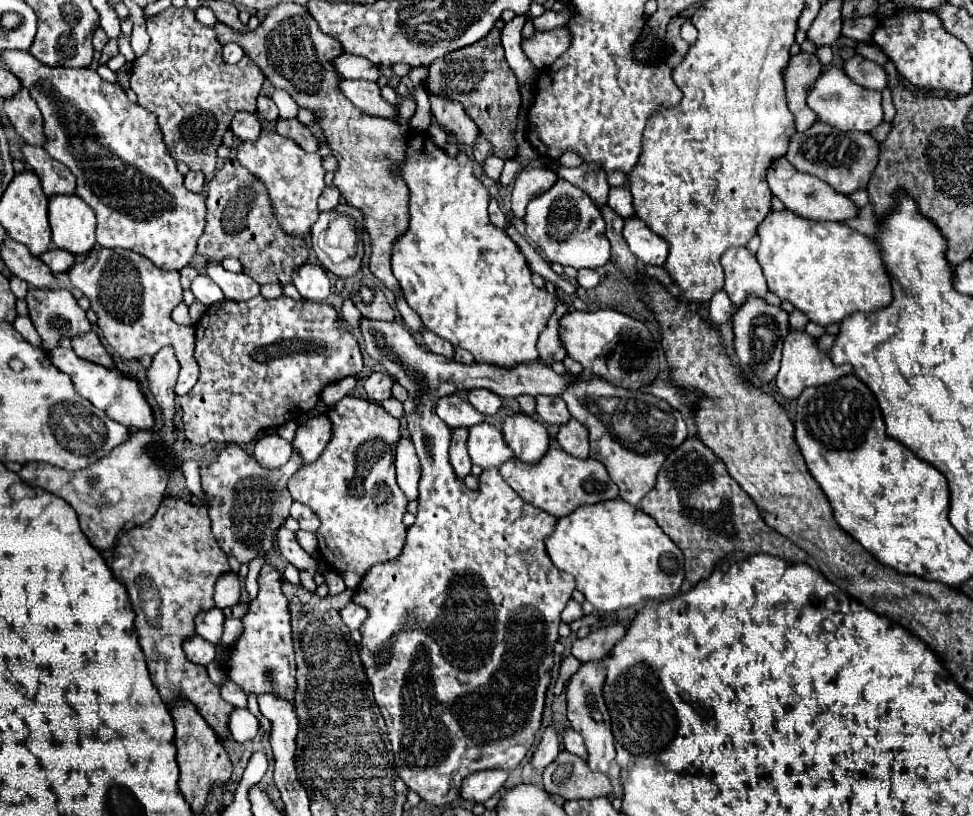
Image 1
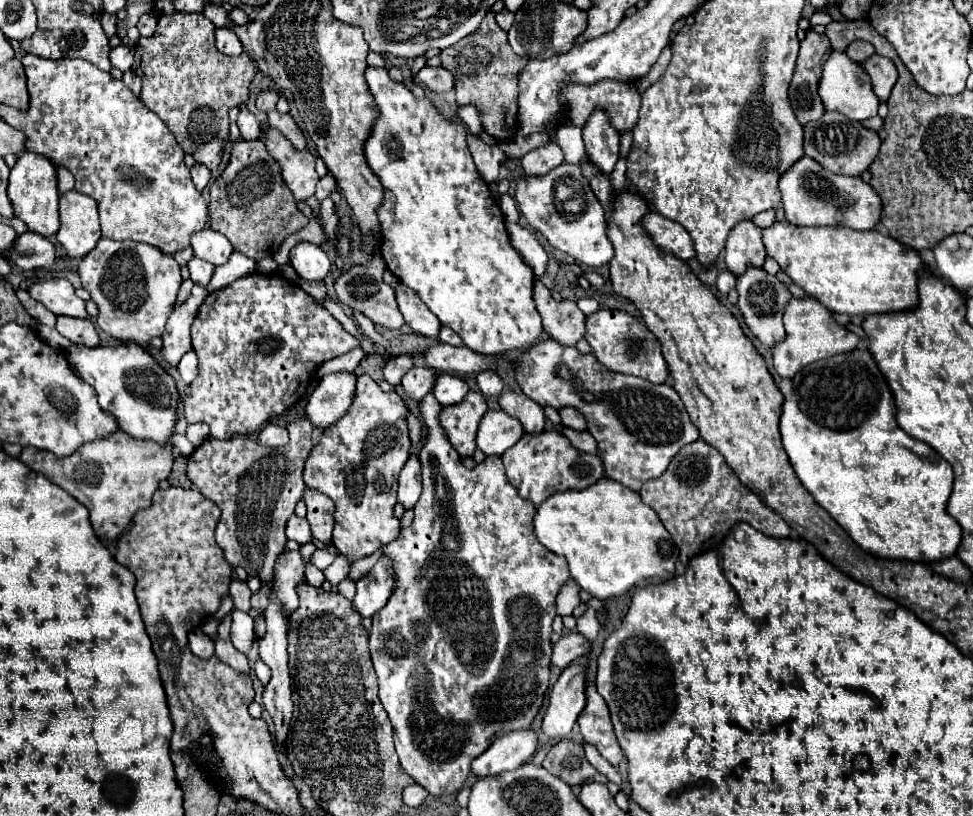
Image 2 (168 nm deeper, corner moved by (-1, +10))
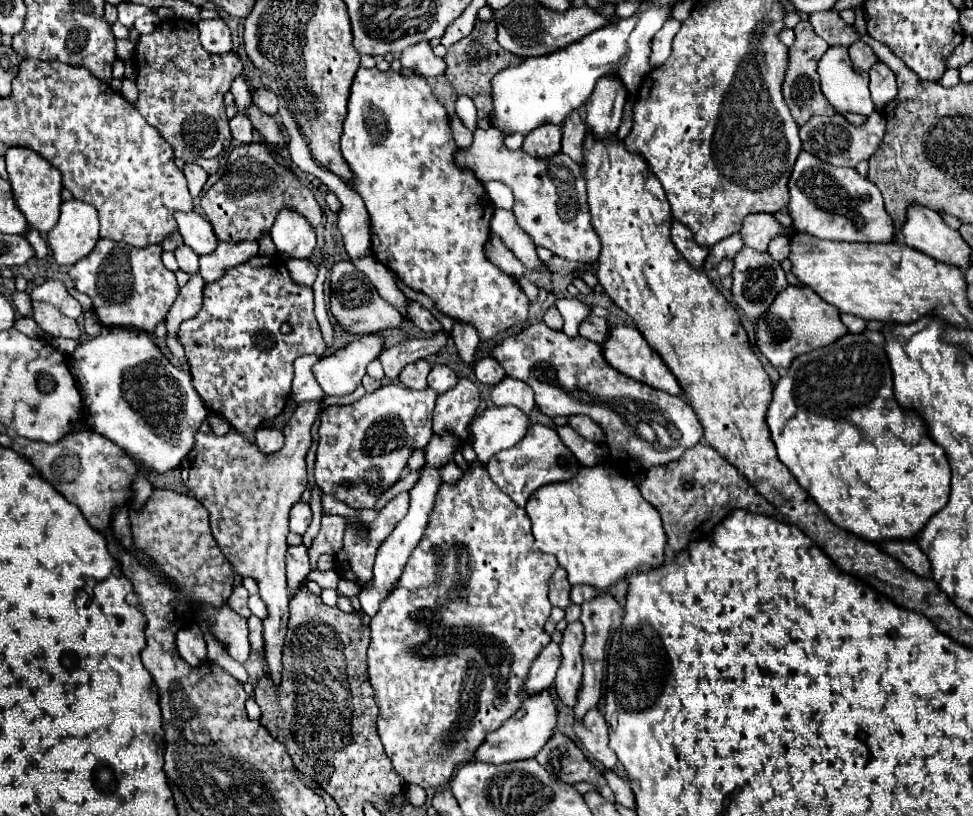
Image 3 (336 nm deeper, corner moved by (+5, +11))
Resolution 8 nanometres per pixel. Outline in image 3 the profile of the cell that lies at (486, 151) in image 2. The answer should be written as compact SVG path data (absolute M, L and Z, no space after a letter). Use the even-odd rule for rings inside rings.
M458 116L450 118L450 128L452 128L454 142L456 142L458 148L466 148L466 146L472 144L472 130L468 130Z

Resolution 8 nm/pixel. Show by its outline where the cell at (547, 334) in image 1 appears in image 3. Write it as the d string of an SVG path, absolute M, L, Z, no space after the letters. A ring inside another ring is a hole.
M588 316L582 324L580 324L580 336L602 344L610 334L610 324L606 318L598 318L598 316Z

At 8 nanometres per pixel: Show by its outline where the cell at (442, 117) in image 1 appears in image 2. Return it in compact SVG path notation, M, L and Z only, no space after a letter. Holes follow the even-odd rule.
M424 67L424 69L420 69L416 73L416 77L420 79L422 85L426 85L436 95L446 95L446 93L450 93L454 89L452 73L446 71L444 67L436 67L436 69Z

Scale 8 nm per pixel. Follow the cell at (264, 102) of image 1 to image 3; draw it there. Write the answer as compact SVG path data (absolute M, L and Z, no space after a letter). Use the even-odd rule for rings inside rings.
M256 88L252 92L252 102L264 114L270 114L270 116L276 116L278 114L278 96L272 90L268 90L268 88Z

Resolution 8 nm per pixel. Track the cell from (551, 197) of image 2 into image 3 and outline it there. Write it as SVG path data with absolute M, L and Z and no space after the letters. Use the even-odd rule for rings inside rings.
M476 128L474 142L468 148L458 148L454 162L458 168L472 170L482 184L498 180L512 188L516 198L512 208L516 224L532 238L536 246L548 248L552 254L570 262L598 260L600 238L590 222L586 180L582 166L576 164L568 154L560 152L550 158L534 158L522 150L506 148L504 134L498 128Z

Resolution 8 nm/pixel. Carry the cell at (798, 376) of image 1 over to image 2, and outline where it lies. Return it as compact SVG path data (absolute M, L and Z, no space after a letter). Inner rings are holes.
M812 297L790 299L790 305L786 305L784 313L784 329L786 329L786 339L778 347L774 347L774 369L780 377L794 377L802 367L820 361L824 357L850 353L858 343L858 337L840 327L832 319L832 313Z

